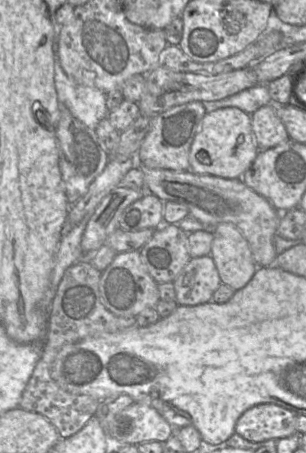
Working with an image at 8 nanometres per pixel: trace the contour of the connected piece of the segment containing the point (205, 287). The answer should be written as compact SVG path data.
M210 255L191 258L173 281L175 301L180 306L208 303L221 283Z

